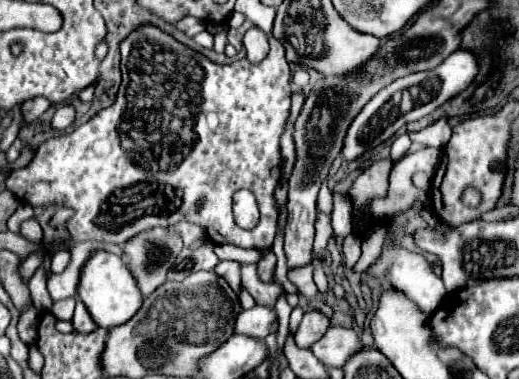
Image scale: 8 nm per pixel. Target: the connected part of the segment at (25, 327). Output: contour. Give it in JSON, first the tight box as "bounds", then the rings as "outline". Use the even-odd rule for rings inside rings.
{"bounds":[18,307,40,345],"outline":[[[34,307],[22,311],[22,315],[20,315],[18,333],[20,333],[20,339],[26,345],[32,345],[36,341],[36,325],[38,325],[38,319],[40,319],[40,311],[36,311]]]}

